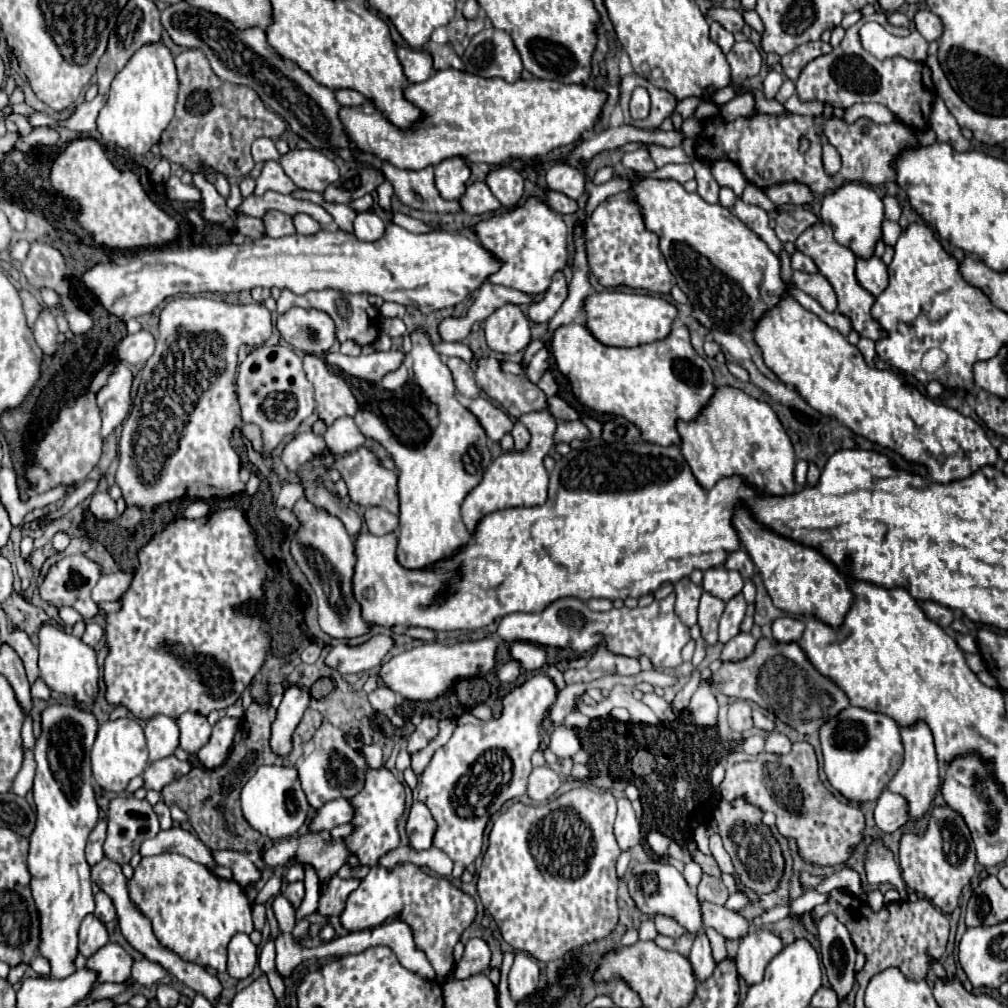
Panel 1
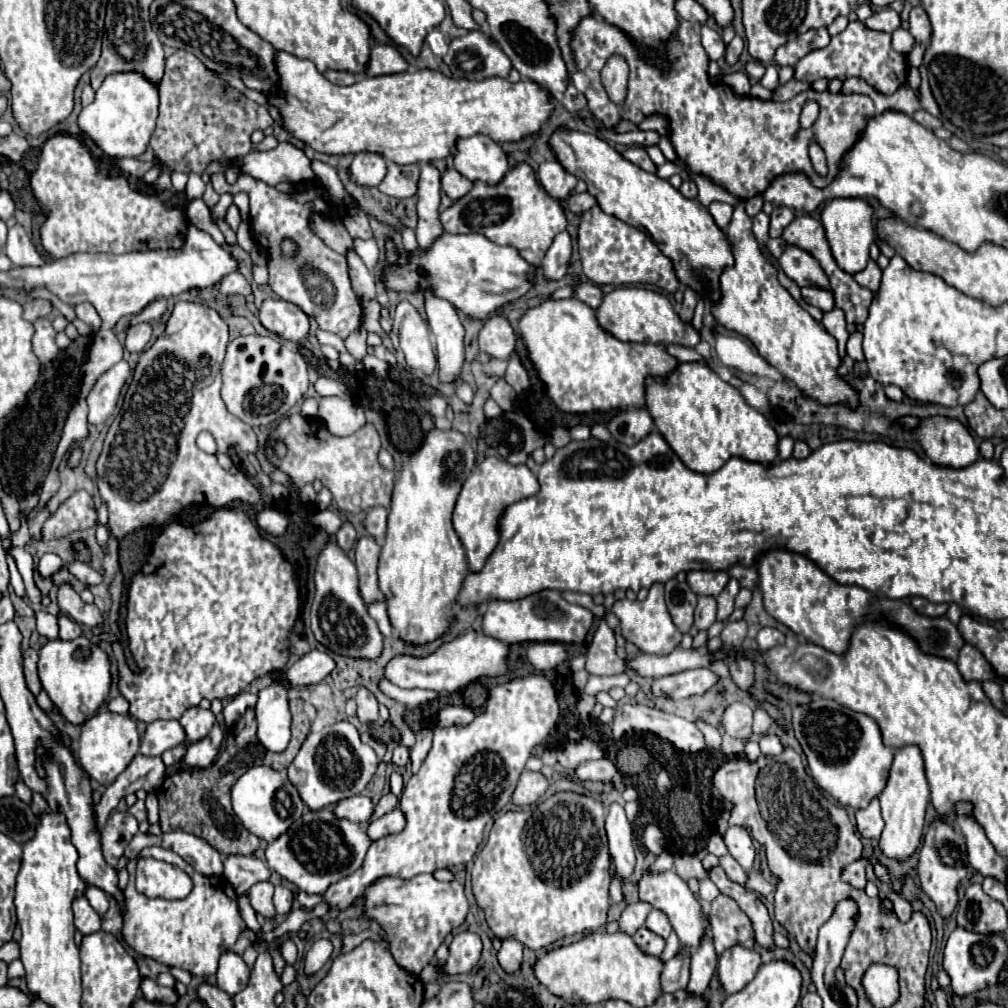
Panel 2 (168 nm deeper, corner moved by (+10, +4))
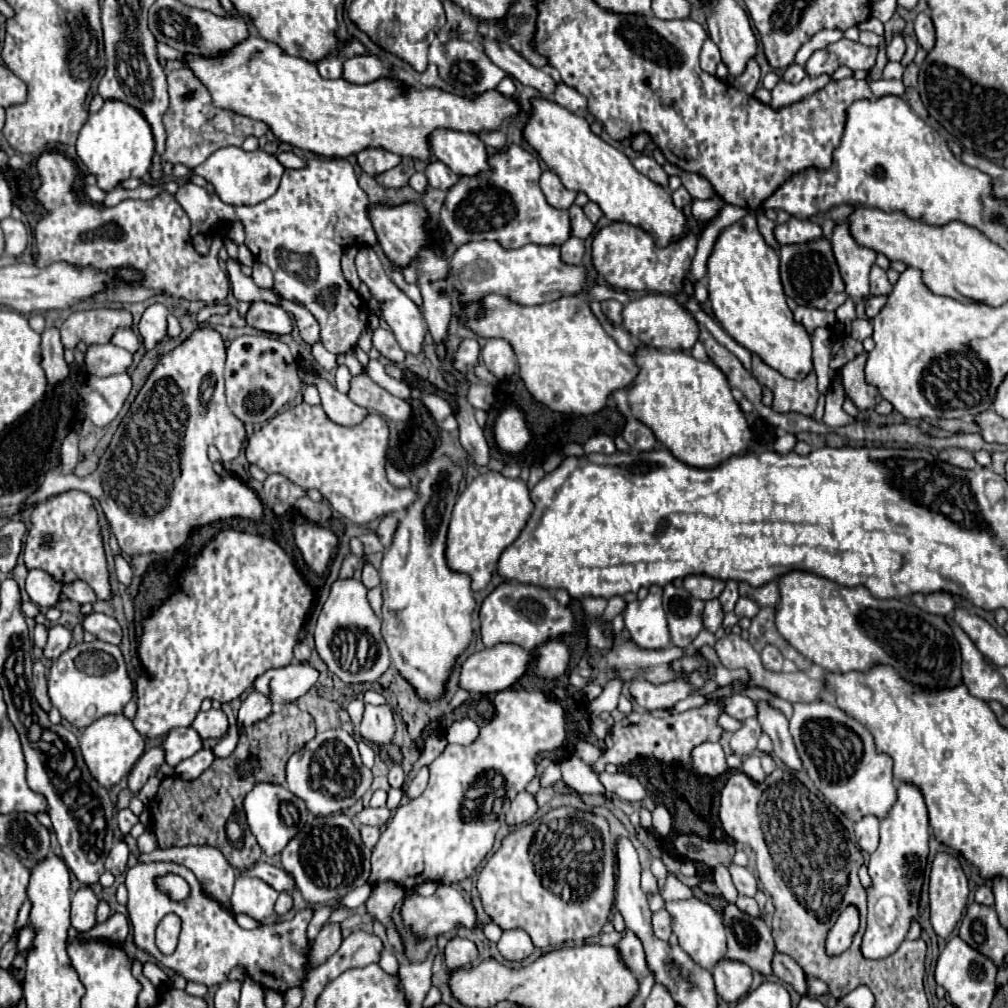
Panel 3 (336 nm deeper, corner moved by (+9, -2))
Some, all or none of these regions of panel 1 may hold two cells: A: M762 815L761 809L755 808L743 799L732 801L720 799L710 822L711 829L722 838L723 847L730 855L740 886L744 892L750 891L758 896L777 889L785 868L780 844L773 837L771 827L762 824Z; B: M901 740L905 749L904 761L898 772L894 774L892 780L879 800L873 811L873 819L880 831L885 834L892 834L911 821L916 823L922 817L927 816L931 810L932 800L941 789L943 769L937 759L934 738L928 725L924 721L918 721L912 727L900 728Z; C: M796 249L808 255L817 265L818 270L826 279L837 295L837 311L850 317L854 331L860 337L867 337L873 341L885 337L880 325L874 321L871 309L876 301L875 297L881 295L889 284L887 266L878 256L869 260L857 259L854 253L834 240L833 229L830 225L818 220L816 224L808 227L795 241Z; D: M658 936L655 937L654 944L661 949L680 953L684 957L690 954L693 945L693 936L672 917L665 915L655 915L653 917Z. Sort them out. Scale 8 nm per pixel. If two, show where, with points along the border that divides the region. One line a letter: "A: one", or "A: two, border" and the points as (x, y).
A: one
B: two, border (886, 788), (896, 792), (905, 800), (907, 820)
C: two, border (857, 259), (854, 268), (855, 278), (874, 298)
D: two, border (686, 932), (676, 938), (658, 934)

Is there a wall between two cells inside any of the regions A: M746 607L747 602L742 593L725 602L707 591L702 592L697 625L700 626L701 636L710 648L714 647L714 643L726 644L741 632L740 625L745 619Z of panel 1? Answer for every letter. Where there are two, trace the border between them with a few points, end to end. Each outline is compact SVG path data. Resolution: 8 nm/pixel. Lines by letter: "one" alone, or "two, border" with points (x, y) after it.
A: two, border (725, 602), (718, 622), (719, 642)

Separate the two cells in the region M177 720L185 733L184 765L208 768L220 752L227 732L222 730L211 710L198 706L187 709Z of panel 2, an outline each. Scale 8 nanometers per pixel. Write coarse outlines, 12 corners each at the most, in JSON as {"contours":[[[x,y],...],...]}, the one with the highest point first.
{"contours":[[[187,709],[177,720],[186,746],[204,739],[217,721],[211,710]],[[215,721],[204,739],[186,746],[184,765],[212,765],[226,733]]]}

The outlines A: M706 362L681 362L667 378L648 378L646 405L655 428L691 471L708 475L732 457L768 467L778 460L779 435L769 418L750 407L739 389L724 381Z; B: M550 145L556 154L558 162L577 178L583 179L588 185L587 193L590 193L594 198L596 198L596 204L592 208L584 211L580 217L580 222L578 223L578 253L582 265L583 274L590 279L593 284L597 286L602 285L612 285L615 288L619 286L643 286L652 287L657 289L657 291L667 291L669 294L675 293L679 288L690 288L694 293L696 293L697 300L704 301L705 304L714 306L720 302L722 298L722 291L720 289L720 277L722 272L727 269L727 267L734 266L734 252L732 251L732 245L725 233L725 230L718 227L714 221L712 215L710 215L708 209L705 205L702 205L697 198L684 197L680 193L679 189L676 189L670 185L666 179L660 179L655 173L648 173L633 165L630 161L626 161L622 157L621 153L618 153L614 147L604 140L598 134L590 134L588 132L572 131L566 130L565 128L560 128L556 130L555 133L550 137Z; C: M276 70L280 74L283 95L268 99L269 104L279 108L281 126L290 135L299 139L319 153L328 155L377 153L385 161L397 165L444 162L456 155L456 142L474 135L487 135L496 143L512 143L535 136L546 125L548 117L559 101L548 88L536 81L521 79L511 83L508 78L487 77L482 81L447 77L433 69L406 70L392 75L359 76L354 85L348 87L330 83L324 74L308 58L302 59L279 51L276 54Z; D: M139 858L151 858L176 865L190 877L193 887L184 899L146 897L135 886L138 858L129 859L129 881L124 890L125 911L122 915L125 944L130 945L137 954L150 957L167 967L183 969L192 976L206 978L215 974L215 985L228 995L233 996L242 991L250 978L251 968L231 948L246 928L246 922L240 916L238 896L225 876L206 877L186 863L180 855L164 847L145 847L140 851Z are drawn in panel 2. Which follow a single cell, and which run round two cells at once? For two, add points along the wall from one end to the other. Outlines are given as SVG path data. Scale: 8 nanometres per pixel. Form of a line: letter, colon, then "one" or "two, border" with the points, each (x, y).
A: one
B: two, border (597, 202), (608, 214), (645, 231), (671, 262), (681, 287)
C: one
D: two, border (230, 950), (226, 950), (219, 957), (216, 973)

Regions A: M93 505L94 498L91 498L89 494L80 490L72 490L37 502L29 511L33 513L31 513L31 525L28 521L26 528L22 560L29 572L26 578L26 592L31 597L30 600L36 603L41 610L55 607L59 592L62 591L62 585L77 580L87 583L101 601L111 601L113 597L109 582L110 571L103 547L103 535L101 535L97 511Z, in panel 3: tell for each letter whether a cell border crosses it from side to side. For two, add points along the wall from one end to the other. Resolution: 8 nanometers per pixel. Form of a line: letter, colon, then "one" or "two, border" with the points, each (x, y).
A: two, border (28, 571), (32, 568), (40, 568), (62, 584)

